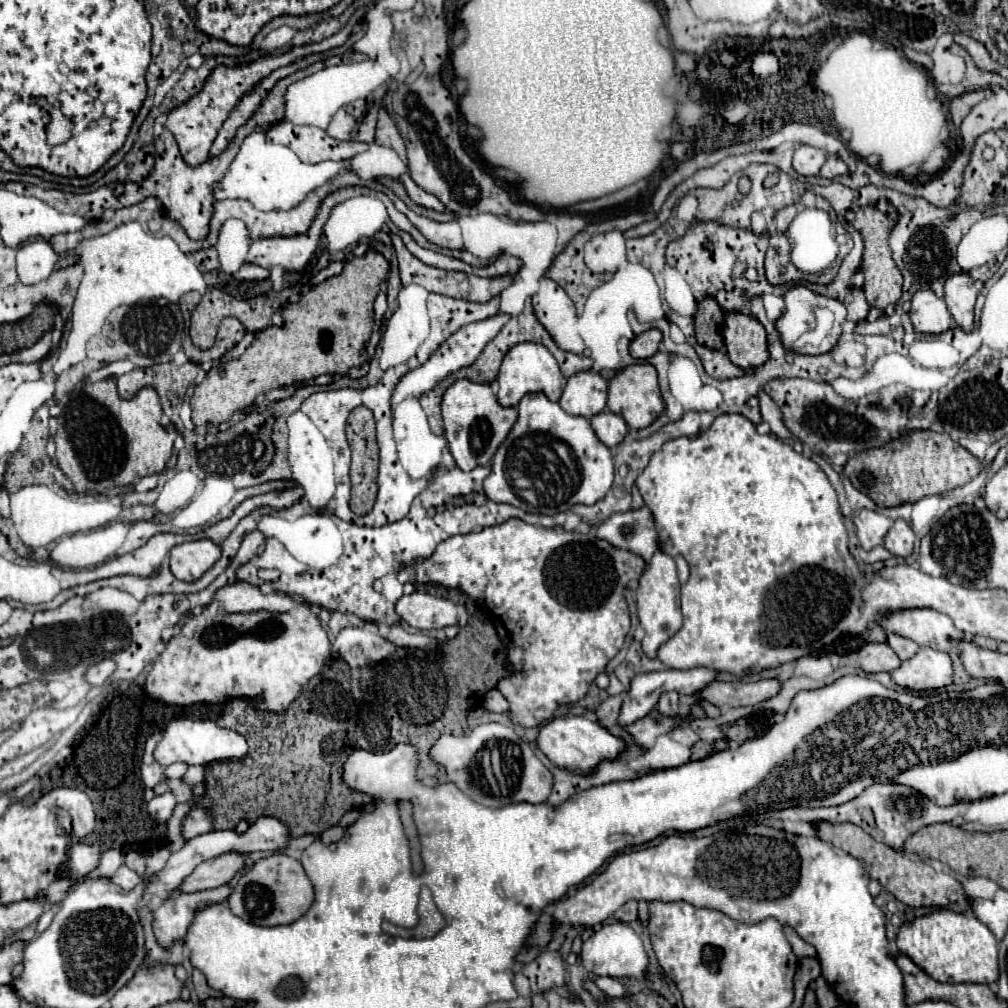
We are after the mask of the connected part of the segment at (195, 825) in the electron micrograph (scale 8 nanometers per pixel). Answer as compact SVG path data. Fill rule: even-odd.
M192 808L188 818L184 820L184 826L182 826L182 834L186 840L198 836L198 834L206 834L206 832L212 832L214 826L212 826L212 814L206 812L206 810L200 810L200 808Z

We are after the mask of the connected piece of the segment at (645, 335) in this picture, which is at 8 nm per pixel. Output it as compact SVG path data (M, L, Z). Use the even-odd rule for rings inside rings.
M646 330L642 334L638 334L632 342L630 342L630 354L636 360L646 360L650 356L656 354L658 344L662 340L662 332L660 330Z

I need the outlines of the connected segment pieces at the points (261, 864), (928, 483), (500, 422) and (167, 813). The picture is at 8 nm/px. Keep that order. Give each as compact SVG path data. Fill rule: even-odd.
M274 852L268 858L256 860L244 874L240 874L232 896L228 896L228 908L242 920L256 926L280 926L298 920L314 902L314 888L308 880L302 864L282 852Z
M932 430L910 432L898 440L888 442L882 448L860 452L844 466L844 474L850 478L854 488L870 496L876 506L882 508L914 504L926 496L946 494L968 484L980 472L982 464L976 456L954 442L948 434L938 434Z
M470 380L454 382L442 398L442 420L444 436L448 440L450 452L462 470L472 470L476 466L490 464L494 452L504 442L518 418L516 408L502 408L488 384L476 384Z
M166 792L162 796L154 796L148 802L148 812L156 824L166 824L174 812L174 806L176 806L176 798L170 792Z

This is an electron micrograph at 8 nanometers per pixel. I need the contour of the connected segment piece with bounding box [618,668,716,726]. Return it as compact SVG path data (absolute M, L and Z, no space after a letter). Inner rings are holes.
M708 668L694 670L664 670L640 674L630 682L624 704L620 706L618 724L624 726L624 712L652 712L658 704L660 692L676 690L680 696L694 694L714 680L716 672Z

